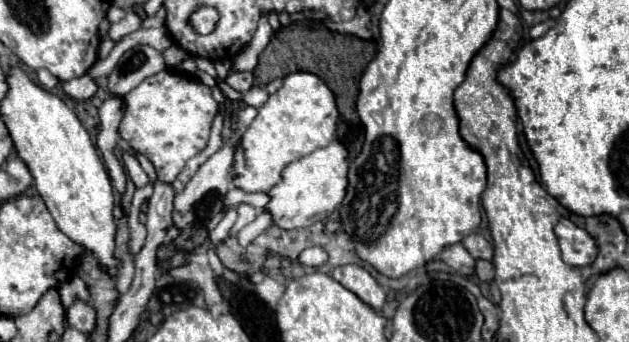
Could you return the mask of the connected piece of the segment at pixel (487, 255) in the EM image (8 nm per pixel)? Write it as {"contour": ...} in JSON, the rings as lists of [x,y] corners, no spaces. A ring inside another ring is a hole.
{"contour":[[[479,233],[467,235],[467,239],[463,239],[461,243],[463,243],[463,247],[465,247],[475,259],[491,259],[491,257],[493,257],[491,245],[489,245],[489,243],[485,241],[485,237],[479,235]]]}

